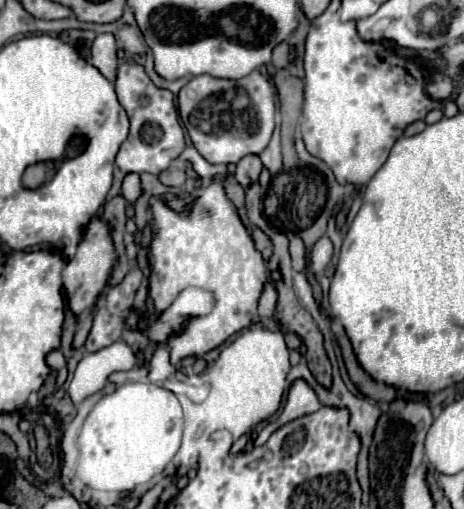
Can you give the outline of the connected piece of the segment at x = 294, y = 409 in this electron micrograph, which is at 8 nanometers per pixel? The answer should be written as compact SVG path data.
M295 380L293 386L291 386L291 390L289 390L285 408L281 410L281 414L279 414L275 420L271 420L271 422L257 434L255 444L261 446L277 428L285 426L285 424L291 422L291 420L297 420L297 418L309 414L311 410L319 410L319 408L321 408L321 404L319 404L315 392L313 392L313 388L311 388L305 380Z

